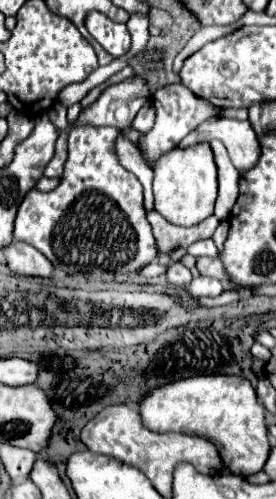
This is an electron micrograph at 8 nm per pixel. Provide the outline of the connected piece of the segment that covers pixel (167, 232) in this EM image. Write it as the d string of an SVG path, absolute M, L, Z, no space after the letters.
M157 212L147 214L147 218L153 226L159 254L165 254L165 252L175 250L175 248L187 248L187 246L198 240L211 238L220 224L215 215L211 215L203 222L191 227L175 226L175 224L167 222Z

